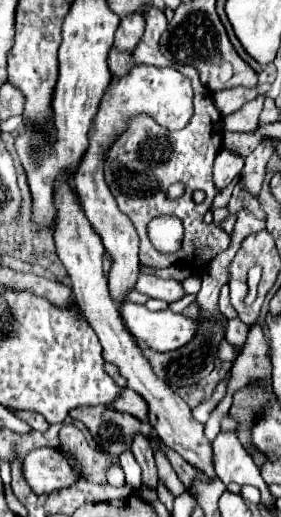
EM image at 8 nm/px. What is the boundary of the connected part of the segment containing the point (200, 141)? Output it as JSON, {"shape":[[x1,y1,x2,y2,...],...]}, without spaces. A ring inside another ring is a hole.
{"shape":[[190,70,192,88,194,88,194,114,184,130,170,132,156,124,156,120,148,114,136,114,130,118,126,130,110,144,110,150,106,154,104,162,104,176,110,192,114,194,118,208,132,220,140,234,140,262,144,266,154,268,166,268,178,262,178,254,162,254,154,250,154,246,148,240,146,226,152,218,160,214,176,214,186,234,186,246,198,246,194,252,194,266,204,268,222,246,226,248,226,232,214,224,204,224,204,214,212,206,212,198,218,194,212,184,212,162,216,154,222,148,222,116,218,108,214,106,212,92,200,82,198,70],[182,182,186,186,186,194,180,200,168,200,166,190,170,184],[194,190,202,190,206,194,202,204,196,204,192,200]]}

